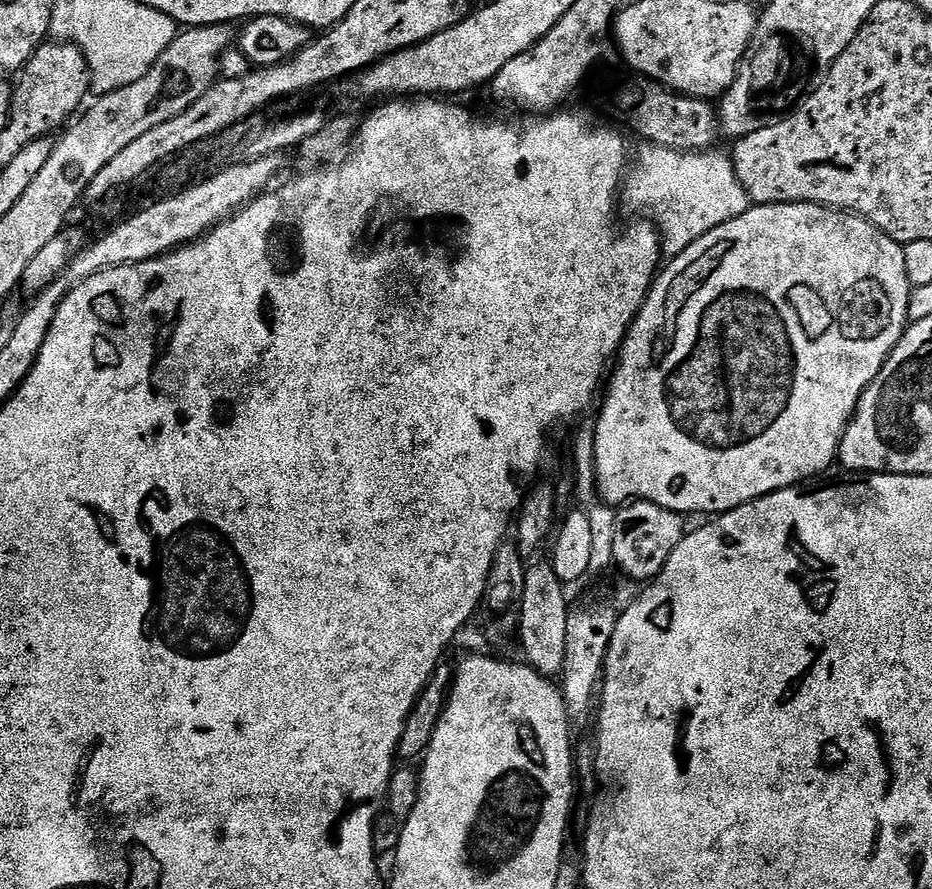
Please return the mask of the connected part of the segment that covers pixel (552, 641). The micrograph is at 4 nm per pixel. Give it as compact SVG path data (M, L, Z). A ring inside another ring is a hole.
M529 563L526 567L526 586L518 605L518 632L520 648L528 667L549 678L556 678L563 670L566 657L567 618L570 611L568 596L564 593L565 581L561 580L551 563Z

